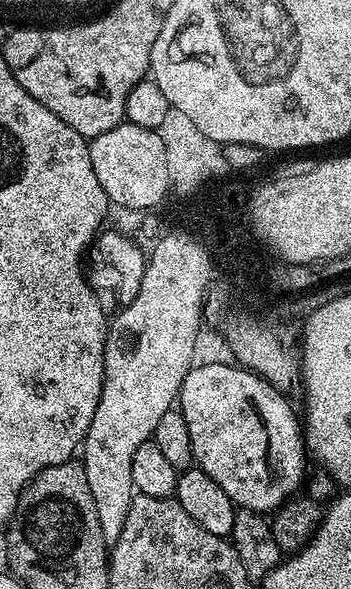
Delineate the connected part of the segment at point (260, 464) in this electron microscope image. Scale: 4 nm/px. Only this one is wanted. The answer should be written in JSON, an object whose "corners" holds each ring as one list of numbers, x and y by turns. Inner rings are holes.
{"corners":[[210,362,207,366,201,364,195,365,186,373,186,379,182,385,180,395,180,409,184,420,188,424,188,436,192,436,192,452,194,453,194,461,197,469,208,472,208,476,212,476,212,480,216,480,216,484,220,484,220,488,224,488,224,492,228,492,228,496,233,500,235,507,244,510,254,510,258,514,266,514,274,512,278,507,295,497,299,493,298,485,302,482,302,477,306,474,306,452,308,456,308,446,304,441,304,430,298,427,298,418,294,415,294,410,290,407,290,402,285,393,274,387,270,382,263,380,259,374,253,374,251,370,247,370,237,364,226,362]]}

